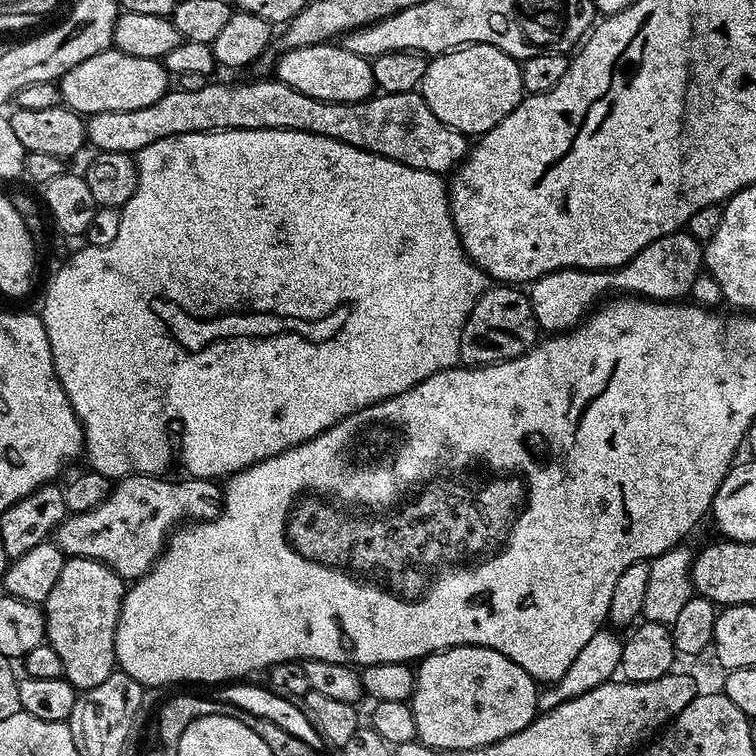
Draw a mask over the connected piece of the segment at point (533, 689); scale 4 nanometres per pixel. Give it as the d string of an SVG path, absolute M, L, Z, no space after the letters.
M458 646L444 652L431 652L415 665L416 681L412 691L412 714L416 739L438 750L474 750L490 746L510 734L518 734L538 715L538 684L522 666L510 662L498 650L482 646Z

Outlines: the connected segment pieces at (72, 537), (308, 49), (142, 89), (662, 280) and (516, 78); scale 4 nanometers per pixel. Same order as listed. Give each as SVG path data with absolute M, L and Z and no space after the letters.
M129 474L111 485L111 492L100 505L82 513L73 512L64 517L56 527L54 543L63 550L65 557L90 558L110 566L125 582L135 582L152 571L160 553L164 551L168 537L185 522L213 520L224 508L224 489L214 480L168 481L164 476L141 476Z
M339 43L311 44L290 48L281 53L274 72L275 79L286 82L286 86L294 86L294 90L302 90L302 94L310 94L310 98L345 104L367 100L377 91L371 59L354 54Z
M109 50L94 54L94 58L86 58L86 62L78 62L74 70L70 70L58 81L58 87L61 101L67 107L74 112L91 114L110 110L142 110L142 106L158 102L158 98L169 91L168 80L170 73L161 61L134 58L134 54Z
M681 230L658 238L658 242L643 248L622 268L615 270L564 268L561 272L546 274L531 281L530 299L537 325L543 331L545 328L545 333L559 334L575 328L597 301L609 295L608 288L613 288L616 291L613 293L616 294L631 294L637 298L676 302L687 297L684 295L691 290L699 272L702 272L701 241L699 244L688 230Z
M465 44L463 48L454 48L441 56L431 57L418 91L423 96L426 106L434 110L439 120L465 134L489 132L491 128L498 126L498 122L502 122L502 118L506 118L506 114L510 114L510 110L517 108L526 95L518 61L489 44Z

